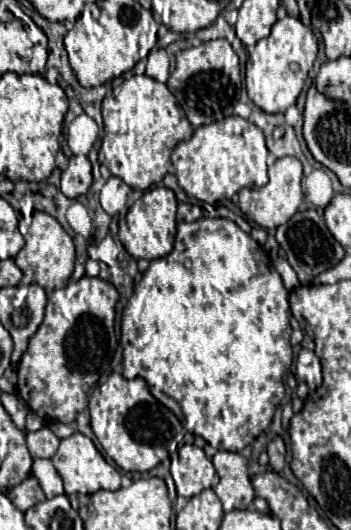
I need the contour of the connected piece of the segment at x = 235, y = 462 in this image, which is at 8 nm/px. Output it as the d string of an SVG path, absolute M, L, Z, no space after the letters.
M217 452L213 456L213 466L219 474L219 484L213 490L219 496L223 510L231 512L247 508L255 498L247 460L235 452Z

